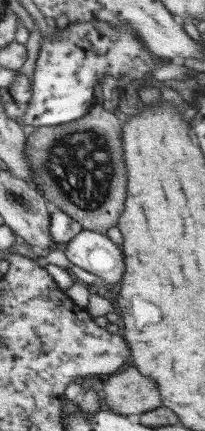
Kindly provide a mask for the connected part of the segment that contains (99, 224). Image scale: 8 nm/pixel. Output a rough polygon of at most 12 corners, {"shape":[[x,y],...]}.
{"shape":[[95,106],[37,128],[42,194],[106,234],[127,198],[123,123]]}

